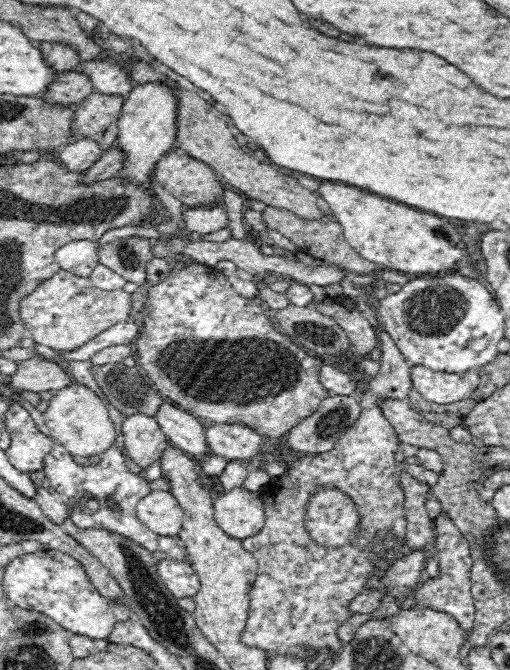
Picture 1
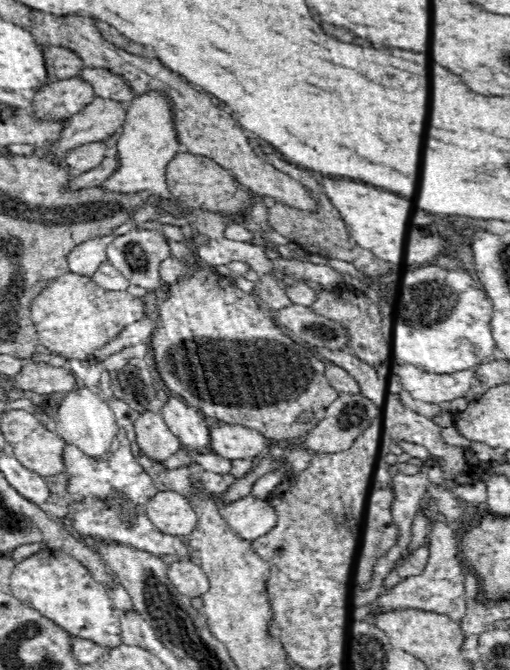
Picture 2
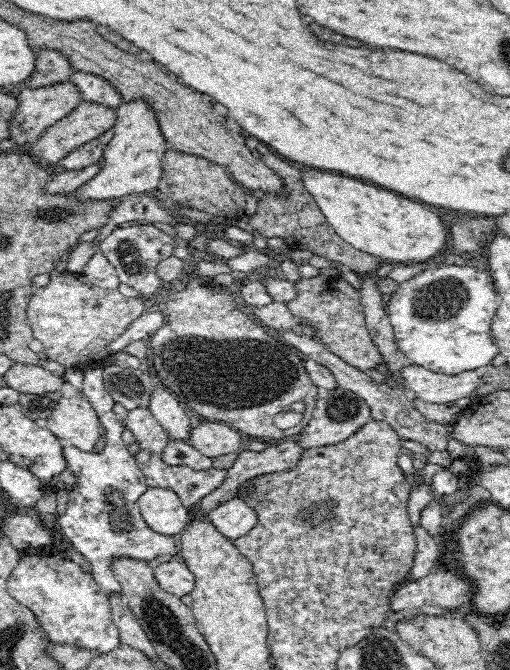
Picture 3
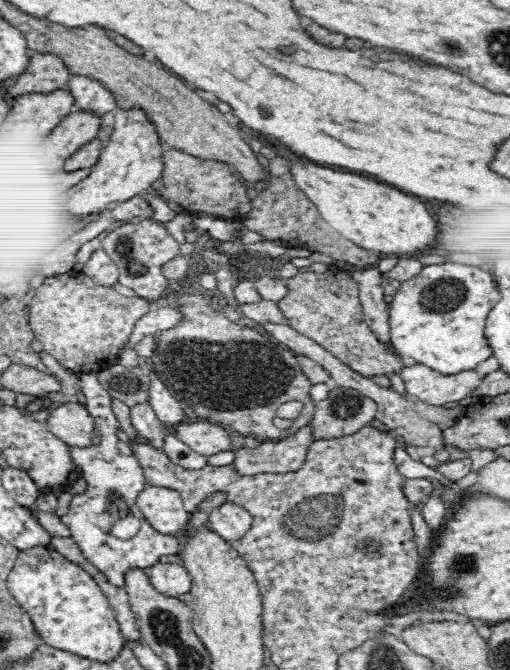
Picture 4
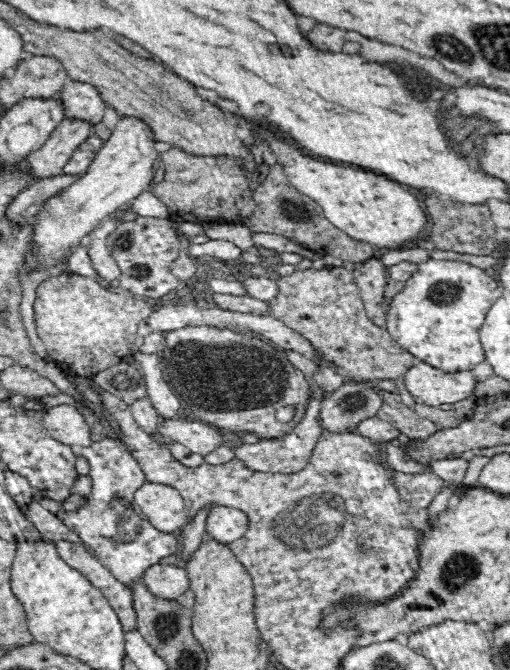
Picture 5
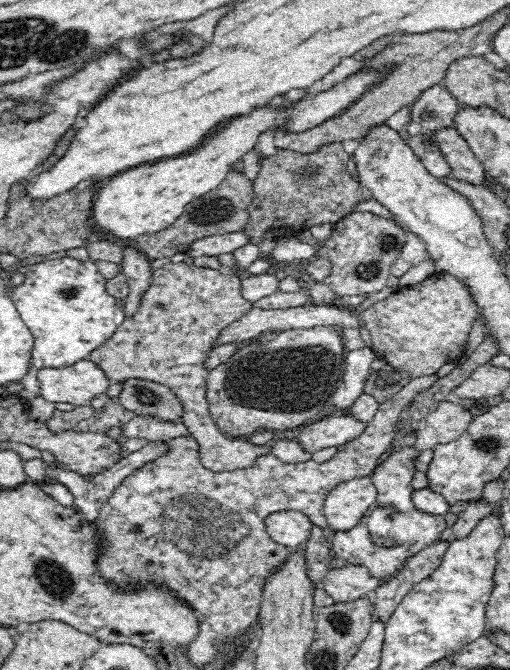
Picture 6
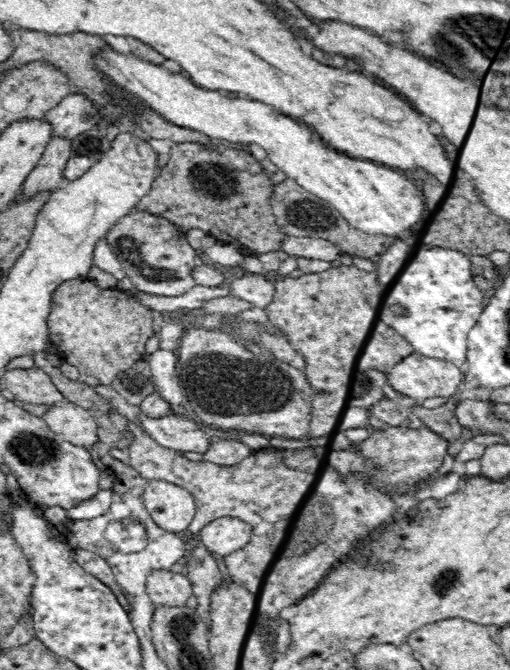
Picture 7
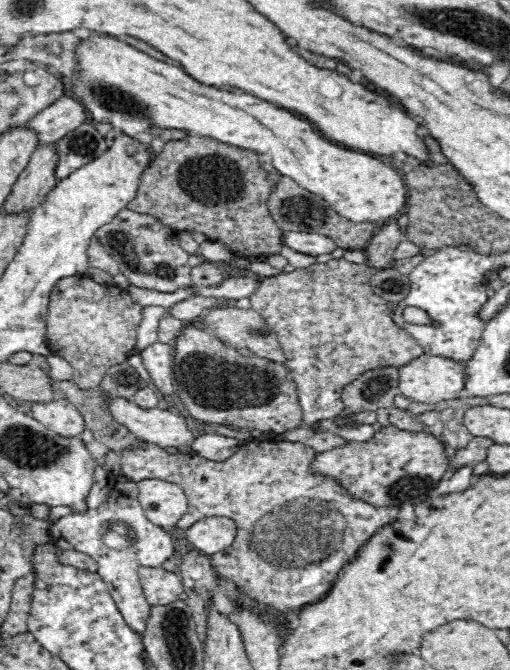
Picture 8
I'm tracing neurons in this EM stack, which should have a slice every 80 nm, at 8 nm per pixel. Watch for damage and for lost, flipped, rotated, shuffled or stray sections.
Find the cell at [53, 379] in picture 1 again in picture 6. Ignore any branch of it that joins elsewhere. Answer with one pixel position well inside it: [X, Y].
[488, 381]

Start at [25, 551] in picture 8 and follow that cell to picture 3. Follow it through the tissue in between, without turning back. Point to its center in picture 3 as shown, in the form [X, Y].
[5, 638]

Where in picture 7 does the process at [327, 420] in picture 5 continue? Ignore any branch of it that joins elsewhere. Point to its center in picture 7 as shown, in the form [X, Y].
[362, 389]

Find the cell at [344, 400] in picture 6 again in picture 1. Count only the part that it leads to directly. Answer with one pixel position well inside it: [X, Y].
[182, 429]

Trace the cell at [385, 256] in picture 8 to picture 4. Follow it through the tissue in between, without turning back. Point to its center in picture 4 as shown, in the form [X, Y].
[370, 280]

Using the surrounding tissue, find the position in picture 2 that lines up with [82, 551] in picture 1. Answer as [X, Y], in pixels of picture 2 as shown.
[89, 552]

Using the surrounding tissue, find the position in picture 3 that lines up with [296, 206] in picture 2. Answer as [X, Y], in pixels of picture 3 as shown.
[287, 205]

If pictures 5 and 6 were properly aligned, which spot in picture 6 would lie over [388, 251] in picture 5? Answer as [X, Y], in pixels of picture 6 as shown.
[121, 251]

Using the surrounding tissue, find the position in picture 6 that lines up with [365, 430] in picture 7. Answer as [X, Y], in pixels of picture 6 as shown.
[133, 434]

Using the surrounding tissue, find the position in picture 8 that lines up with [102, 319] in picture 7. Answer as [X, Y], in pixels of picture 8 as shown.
[94, 316]

